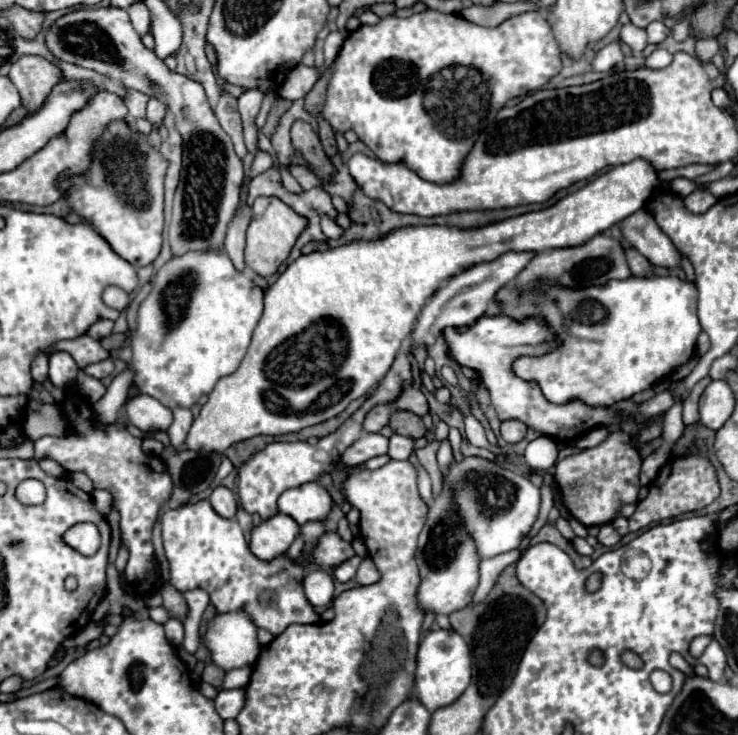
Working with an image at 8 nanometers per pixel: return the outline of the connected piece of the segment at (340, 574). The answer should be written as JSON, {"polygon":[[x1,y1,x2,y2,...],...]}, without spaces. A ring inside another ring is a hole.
{"polygon":[[354,555,350,561,344,561,342,565,338,565,338,569,332,571,334,579,338,579,338,581,350,581,354,577,354,573,356,573,356,569,358,569,360,563,362,563,362,557,358,557,358,555]]}

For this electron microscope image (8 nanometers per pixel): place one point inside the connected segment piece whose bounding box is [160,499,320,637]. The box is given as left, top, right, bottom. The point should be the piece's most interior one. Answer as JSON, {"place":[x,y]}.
{"place":[205,551]}

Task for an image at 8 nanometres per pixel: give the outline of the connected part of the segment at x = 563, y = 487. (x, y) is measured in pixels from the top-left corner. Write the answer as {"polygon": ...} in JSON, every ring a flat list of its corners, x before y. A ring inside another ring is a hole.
{"polygon":[[614,431,600,445,558,461,554,479,560,487,562,501,568,507,570,515,586,527,590,525,600,527,612,523,620,515,622,505,638,501,640,491,638,473,640,473,638,449,632,445,628,433]]}

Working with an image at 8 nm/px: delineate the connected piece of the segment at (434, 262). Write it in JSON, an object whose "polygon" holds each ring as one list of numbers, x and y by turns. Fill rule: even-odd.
{"polygon":[[634,159,626,165,616,165,612,167,610,171,602,173,600,177,596,177,594,181,586,183,582,189,566,195,564,199,560,199,558,203,554,203,552,207,546,207,546,209,540,209,540,211,532,211,532,213,526,213,526,215,518,215,518,217,510,217,506,221,500,221,500,223,494,223,494,225,486,225,482,229,472,229,472,231,462,231,462,229,454,229,454,227,440,227,440,225,430,225,430,227,404,227,404,229,396,229,392,231,390,235,378,239,378,241,354,241,350,245,342,245,342,247,336,247,336,249,328,249,324,253,316,251,316,253,310,253,310,255,302,255,298,257,294,263,290,263,286,267,286,271,278,277,278,281,266,291,264,295,264,313,262,313,262,319,258,321,254,333,252,333,252,341,250,341,250,347,240,363,240,367,232,373,232,375,226,375,222,377,216,387,212,389,212,393,208,395,208,401,206,405,200,409,200,415,194,419,188,435,186,435,186,441,184,441,184,447,186,449,194,449,194,451,200,451,200,453,224,453,232,443,236,441,244,441,244,439,250,439,254,435,284,435,284,433,294,433,294,431,300,431,304,427,310,427,310,425,318,425,326,419,332,419,336,417,338,413,342,413,350,401,362,397,368,389,372,389,374,385,378,385,384,375,388,373,390,365,394,363,394,357,398,353,398,349,402,347,402,341,412,333,412,327,414,327,414,321,420,313,420,309,426,305,426,301,436,293,436,289,440,287,440,283,456,273,460,273,462,269,470,267,470,265,476,265,476,263,482,263,482,261,492,261,496,259,498,255,506,253,506,251,544,251,544,249,556,249,556,247,574,247,574,245,582,245,586,243,592,235,598,235,602,231,606,231,608,227,620,223,624,217,632,215,634,211,638,211,640,207,646,205,646,197,650,197,650,193,654,193,654,189,658,187,668,187,666,181,660,181,658,179,658,171,648,163,648,161,642,161,642,159]]}

